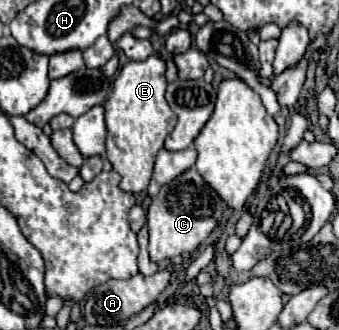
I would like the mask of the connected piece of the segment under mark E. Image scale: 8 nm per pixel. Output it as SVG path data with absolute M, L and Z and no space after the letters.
M151 55L145 61L129 61L121 67L113 81L111 95L105 101L107 123L107 153L105 157L113 169L121 175L119 187L129 193L141 193L147 189L157 151L163 147L165 137L173 131L177 117L165 101L165 61Z

